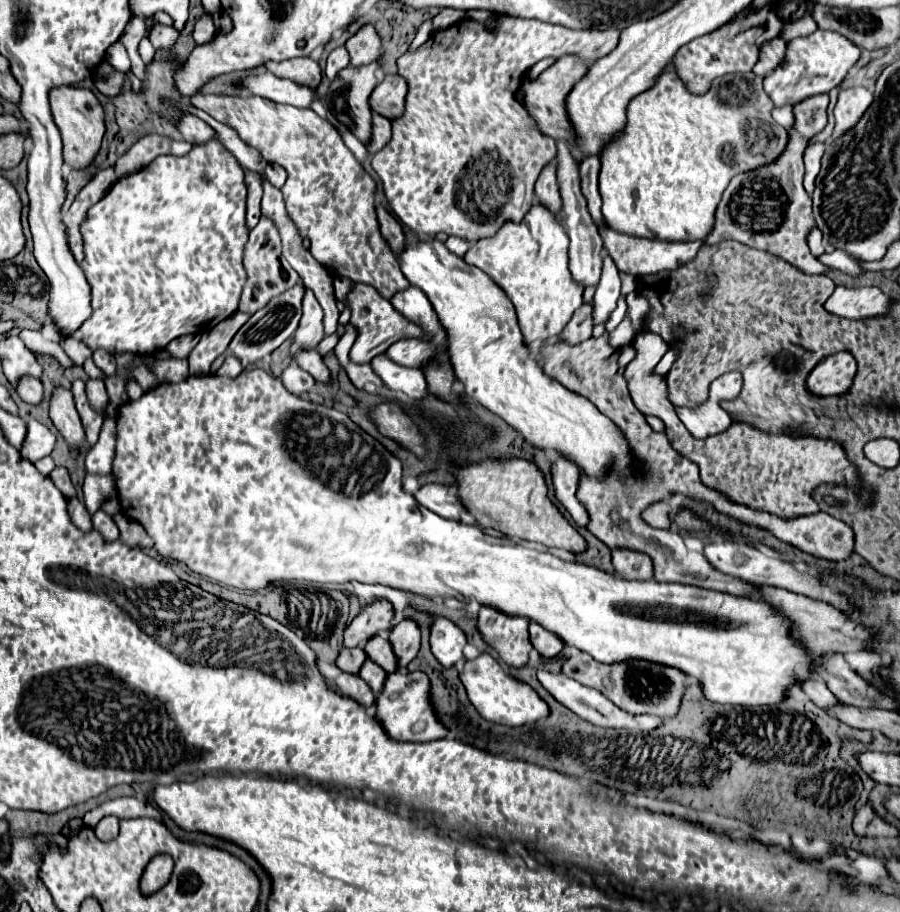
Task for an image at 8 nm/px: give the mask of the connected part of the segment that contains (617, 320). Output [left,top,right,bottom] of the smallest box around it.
[606,295,626,332]

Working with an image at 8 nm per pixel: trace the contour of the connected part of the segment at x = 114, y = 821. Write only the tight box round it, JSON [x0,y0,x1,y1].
[95,816,119,840]

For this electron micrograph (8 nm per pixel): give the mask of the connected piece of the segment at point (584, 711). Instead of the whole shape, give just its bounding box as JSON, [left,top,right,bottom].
[537,670,661,732]

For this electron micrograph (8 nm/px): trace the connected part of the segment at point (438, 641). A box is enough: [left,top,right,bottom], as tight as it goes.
[431,618,467,668]

